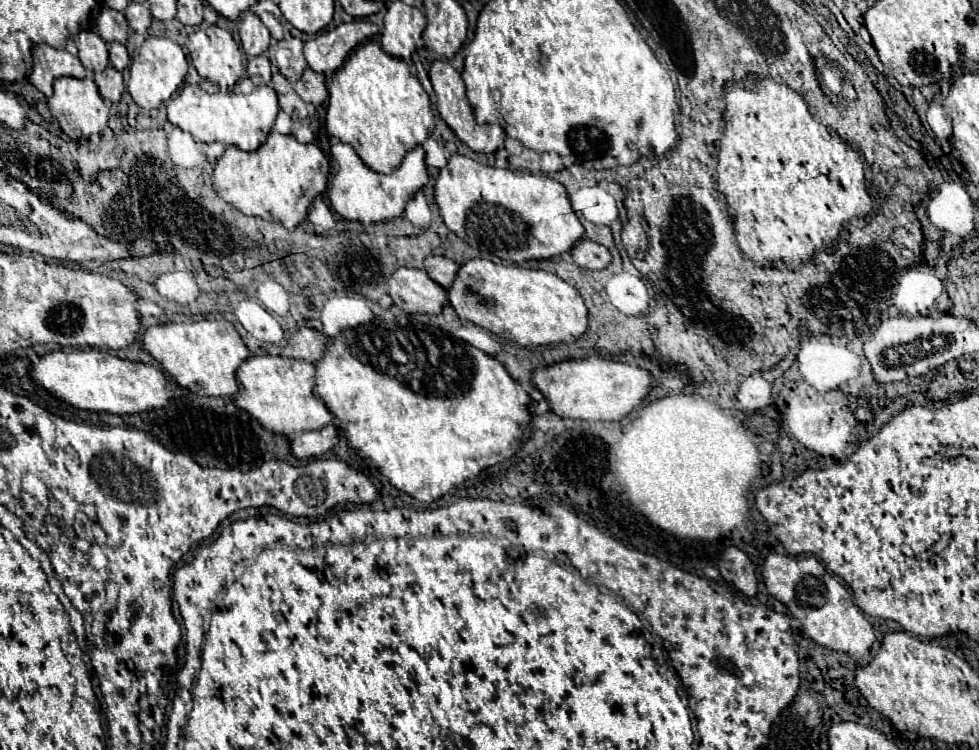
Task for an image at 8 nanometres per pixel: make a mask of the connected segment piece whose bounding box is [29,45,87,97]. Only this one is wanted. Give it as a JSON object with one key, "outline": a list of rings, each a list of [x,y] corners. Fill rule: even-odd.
{"outline":[[[35,45],[33,47],[33,71],[29,75],[29,83],[33,83],[45,97],[53,95],[53,81],[59,77],[87,77],[81,61],[67,53],[59,51],[51,45]]]}

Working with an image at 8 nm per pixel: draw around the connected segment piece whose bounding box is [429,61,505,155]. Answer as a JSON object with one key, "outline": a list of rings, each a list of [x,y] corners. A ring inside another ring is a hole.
{"outline":[[[433,61],[431,63],[431,69],[429,69],[429,79],[433,83],[433,89],[435,89],[435,97],[437,97],[437,109],[443,117],[443,121],[455,131],[455,135],[467,143],[473,151],[477,153],[495,153],[497,149],[503,147],[503,141],[505,141],[505,131],[501,125],[479,125],[475,121],[475,115],[473,115],[473,109],[465,97],[465,83],[461,79],[461,73],[457,69],[453,69],[449,63],[443,63],[443,61]]]}

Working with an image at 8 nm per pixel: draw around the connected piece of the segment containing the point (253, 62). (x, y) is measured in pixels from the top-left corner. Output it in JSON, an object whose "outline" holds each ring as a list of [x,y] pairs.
{"outline":[[[265,55],[249,59],[249,63],[247,63],[247,77],[255,85],[269,85],[271,83],[271,63],[267,61]]]}

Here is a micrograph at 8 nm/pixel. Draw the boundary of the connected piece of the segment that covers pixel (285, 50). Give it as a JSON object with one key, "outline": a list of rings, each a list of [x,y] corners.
{"outline":[[[297,37],[283,39],[283,41],[271,41],[269,61],[277,65],[279,73],[291,83],[299,81],[299,77],[307,69],[307,61],[303,57],[303,43]]]}

